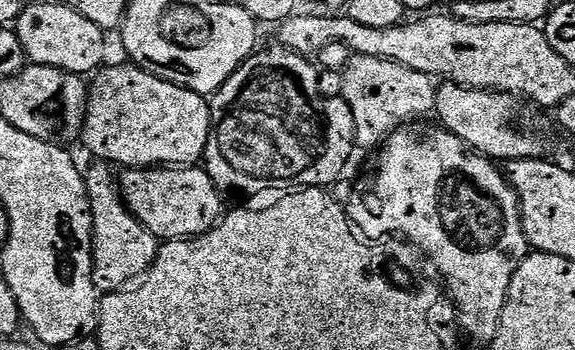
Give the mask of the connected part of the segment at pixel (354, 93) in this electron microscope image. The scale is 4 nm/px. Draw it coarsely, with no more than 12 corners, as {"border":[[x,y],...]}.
{"border":[[355,55],[342,73],[360,150],[435,108],[436,82]]}

